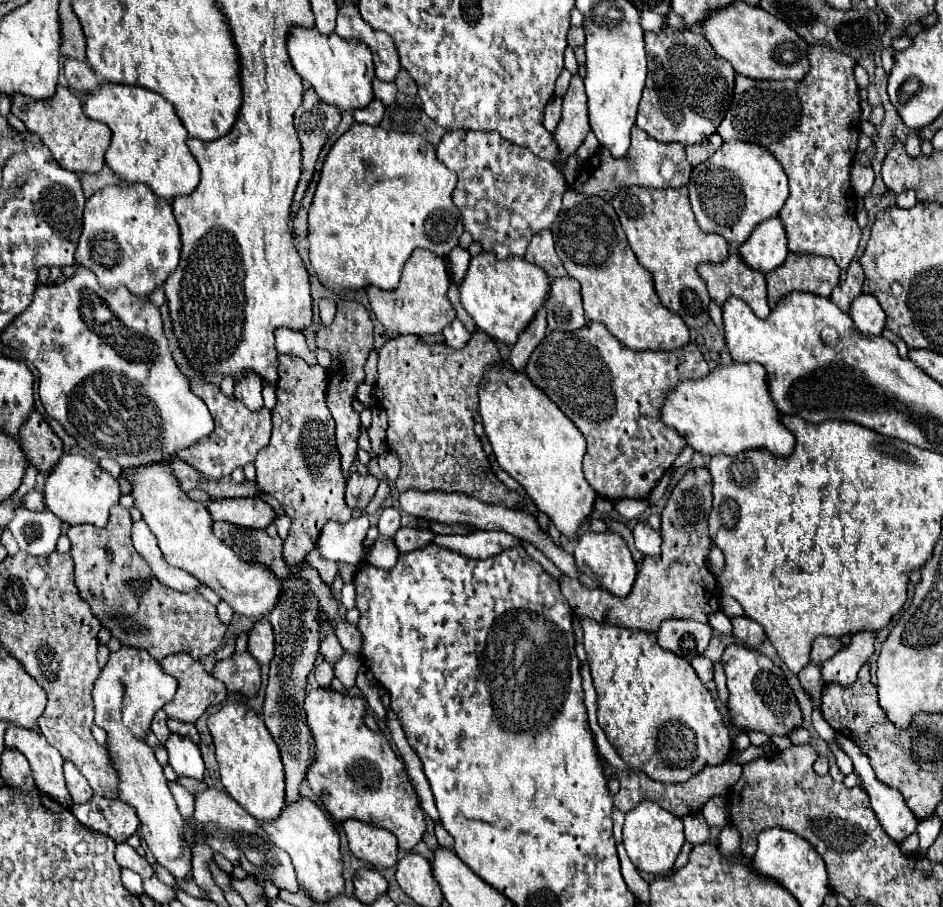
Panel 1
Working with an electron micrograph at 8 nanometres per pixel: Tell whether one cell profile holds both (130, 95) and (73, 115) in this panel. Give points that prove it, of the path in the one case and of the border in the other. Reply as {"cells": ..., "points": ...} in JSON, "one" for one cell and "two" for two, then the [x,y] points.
{"cells":"two","points":[[81,96],[85,114],[93,120],[107,124],[111,129],[112,138],[105,152],[106,165]]}

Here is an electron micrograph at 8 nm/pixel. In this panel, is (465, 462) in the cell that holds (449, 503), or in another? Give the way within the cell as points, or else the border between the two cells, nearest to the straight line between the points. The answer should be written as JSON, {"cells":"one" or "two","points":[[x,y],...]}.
{"cells":"two","points":[[400,493],[410,489],[422,491],[442,490],[448,493],[464,494],[484,503],[498,503],[498,505],[524,512],[530,516]]}

